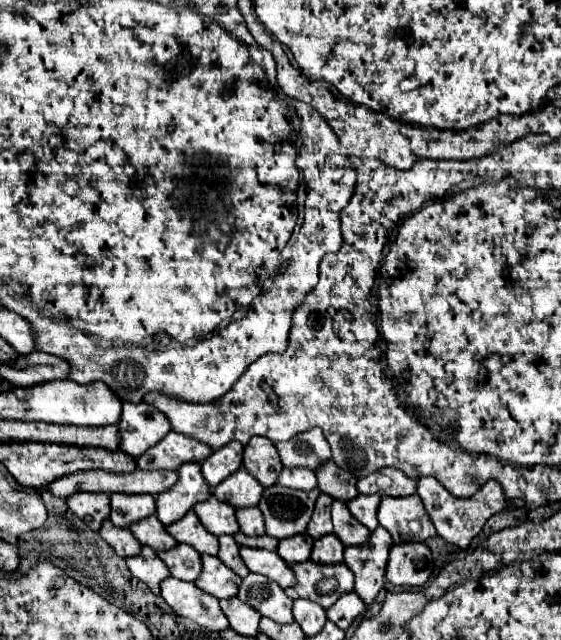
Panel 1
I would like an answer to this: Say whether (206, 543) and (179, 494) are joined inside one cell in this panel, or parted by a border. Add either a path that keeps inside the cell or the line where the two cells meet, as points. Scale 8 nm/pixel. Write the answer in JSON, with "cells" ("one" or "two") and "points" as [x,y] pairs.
{"cells":"two","points":[[166,527],[177,522],[177,520],[183,518],[183,516],[185,516],[185,514],[187,514],[189,510],[193,509]]}

